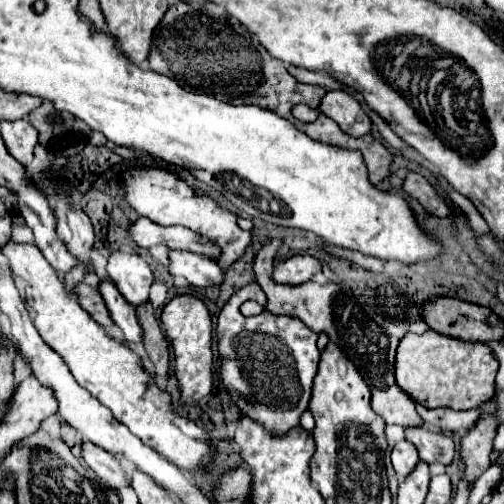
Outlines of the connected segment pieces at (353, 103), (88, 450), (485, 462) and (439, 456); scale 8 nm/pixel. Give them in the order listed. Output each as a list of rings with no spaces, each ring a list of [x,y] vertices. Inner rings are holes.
[[[327,91],[327,95],[321,99],[319,111],[331,117],[351,137],[363,137],[373,127],[371,117],[347,91]]]
[[[87,441],[87,443],[83,443],[83,459],[97,473],[97,477],[101,481],[105,481],[113,491],[119,491],[121,487],[131,485],[129,477],[125,475],[123,467],[119,465],[119,461],[105,449],[99,449],[97,445]]]
[[[485,411],[483,419],[461,439],[461,457],[465,461],[463,477],[475,481],[491,465],[489,455],[493,451],[493,437],[497,433],[497,419],[493,411]]]
[[[417,425],[417,427],[405,427],[405,439],[417,447],[419,457],[425,463],[441,461],[443,465],[449,465],[453,461],[455,443],[445,433],[431,431],[425,425],[421,427]]]

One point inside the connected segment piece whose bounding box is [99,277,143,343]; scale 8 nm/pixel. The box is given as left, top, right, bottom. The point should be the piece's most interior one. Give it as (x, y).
(123, 313)

